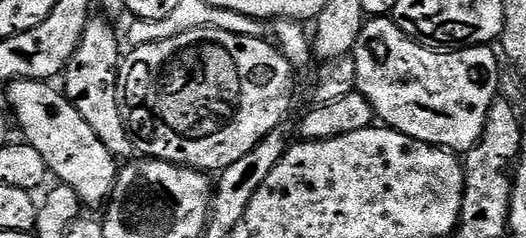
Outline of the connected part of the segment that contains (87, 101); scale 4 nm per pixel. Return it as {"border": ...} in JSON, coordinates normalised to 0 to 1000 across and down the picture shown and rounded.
{"border":[[[177,67],[169,84],[152,176],[144,189],[141,231],[129,252],[129,286],[118,311],[118,340],[124,340],[118,382],[156,483],[156,500],[163,500],[171,534],[179,534],[179,567],[186,567],[186,584],[202,601],[213,655],[243,668],[253,655],[255,592],[241,525],[236,521],[232,391],[224,370],[224,311],[232,290],[228,172],[221,160],[219,113],[211,105],[215,92],[190,71]]]}

